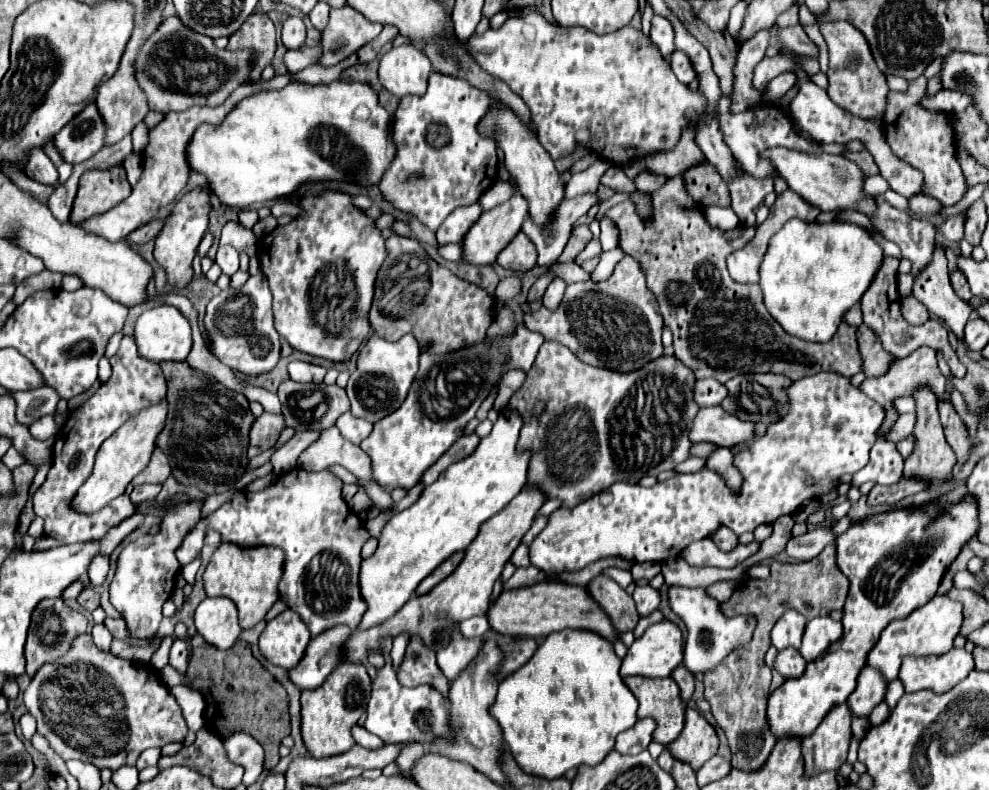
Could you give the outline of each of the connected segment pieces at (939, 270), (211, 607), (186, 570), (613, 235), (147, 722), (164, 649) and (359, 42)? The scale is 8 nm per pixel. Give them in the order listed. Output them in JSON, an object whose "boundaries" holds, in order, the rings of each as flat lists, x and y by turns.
{"boundaries":[[[934,242,934,256,930,264,914,276,912,296,922,302,928,312,934,312,934,316,952,328,952,332,962,340,972,308,968,302,960,300,960,296,956,296,954,288,950,286,946,248,942,244]],[[206,598,196,608,196,632,218,650,228,650,240,636,236,606,228,598]],[[200,555,190,564,182,567,182,577,185,579,186,582,193,585,195,582,195,576,197,571,201,565,201,557]],[[604,218,604,220,600,222,600,226,602,226,602,236,600,236,602,250,606,252,606,250,616,248,616,246,618,246,618,238,620,238,620,230,616,228,616,224,614,224,612,220]],[[90,634,76,636,72,640,72,652,68,650,68,654,54,662,42,664,42,668,32,676,30,686,24,690,24,704,36,718,38,732,62,760,82,760,96,768,118,770,126,764,134,766,146,748,162,748,164,744,184,742,186,738,182,710,160,678,152,678,152,670,146,664,120,660,110,652,98,650]],[[170,636,162,638,162,644,158,648,158,652,152,656,152,662,154,666,168,666,168,654,170,654,170,646,172,646,174,640]],[[350,6,338,10,332,8,330,22,320,36,322,54,318,58,318,64,326,68,338,64,340,60,354,54,358,48,368,44,370,40,374,40,380,34,380,30,382,30,380,24,366,20,360,12,352,10]]]}

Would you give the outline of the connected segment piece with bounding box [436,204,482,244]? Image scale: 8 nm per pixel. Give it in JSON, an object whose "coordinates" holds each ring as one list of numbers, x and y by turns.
{"coordinates":[[478,204,472,206,462,206,460,210,454,210,436,230,438,244,462,244,464,236,472,228,472,224,480,218,482,210]]}

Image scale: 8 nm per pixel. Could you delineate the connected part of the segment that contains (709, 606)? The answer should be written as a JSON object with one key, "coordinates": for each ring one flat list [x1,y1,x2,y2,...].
{"coordinates":[[670,586,668,604,684,620,684,624,688,628,684,666,692,674,698,674,698,672,704,672,704,670,716,666,724,656,728,656,732,652,732,648,740,646,742,642,748,642,752,636,754,620,750,620,750,618,724,618,720,614,720,604,714,598,710,598,704,588]]}

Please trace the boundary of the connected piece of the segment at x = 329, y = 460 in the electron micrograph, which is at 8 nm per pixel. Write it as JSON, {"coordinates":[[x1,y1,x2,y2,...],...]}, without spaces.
{"coordinates":[[338,428,324,430,316,442,310,444,300,456,298,456,298,468,318,472,326,470,334,464,344,466,348,472,352,472,360,480,372,482,372,460,368,454,364,454,358,446,346,442]]}

